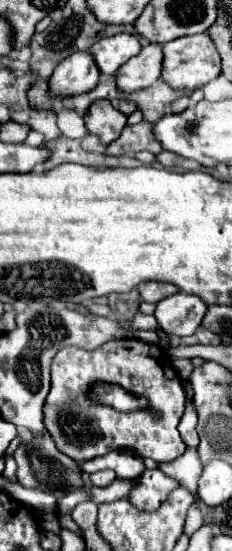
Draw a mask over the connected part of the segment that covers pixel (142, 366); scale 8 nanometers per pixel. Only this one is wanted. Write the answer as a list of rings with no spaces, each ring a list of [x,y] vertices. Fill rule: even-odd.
[[[113,339],[93,351],[65,347],[53,357],[51,391],[43,405],[43,421],[57,449],[79,463],[107,455],[111,449],[129,449],[157,463],[169,463],[183,455],[183,439],[177,431],[183,409],[185,389],[163,349],[139,339]],[[97,383],[119,385],[129,393],[143,395],[147,401],[153,401],[153,411],[161,413],[161,419],[155,421],[149,411],[119,413],[113,407],[91,401],[89,391]]]

